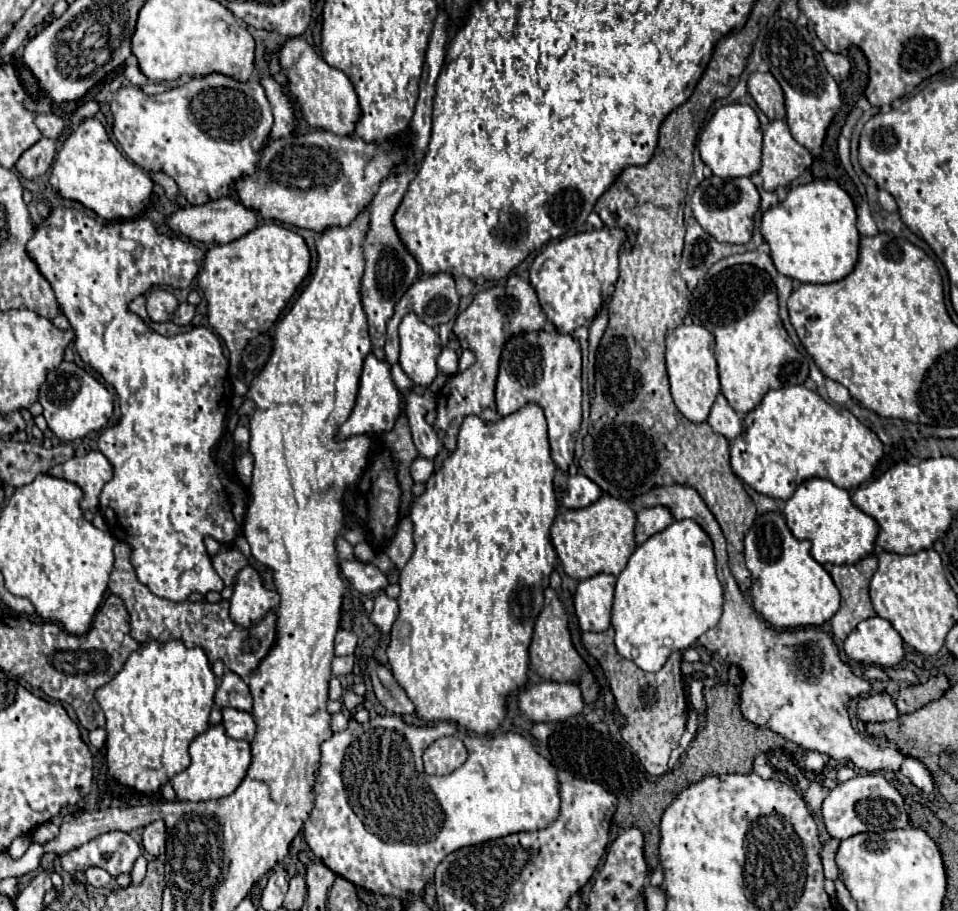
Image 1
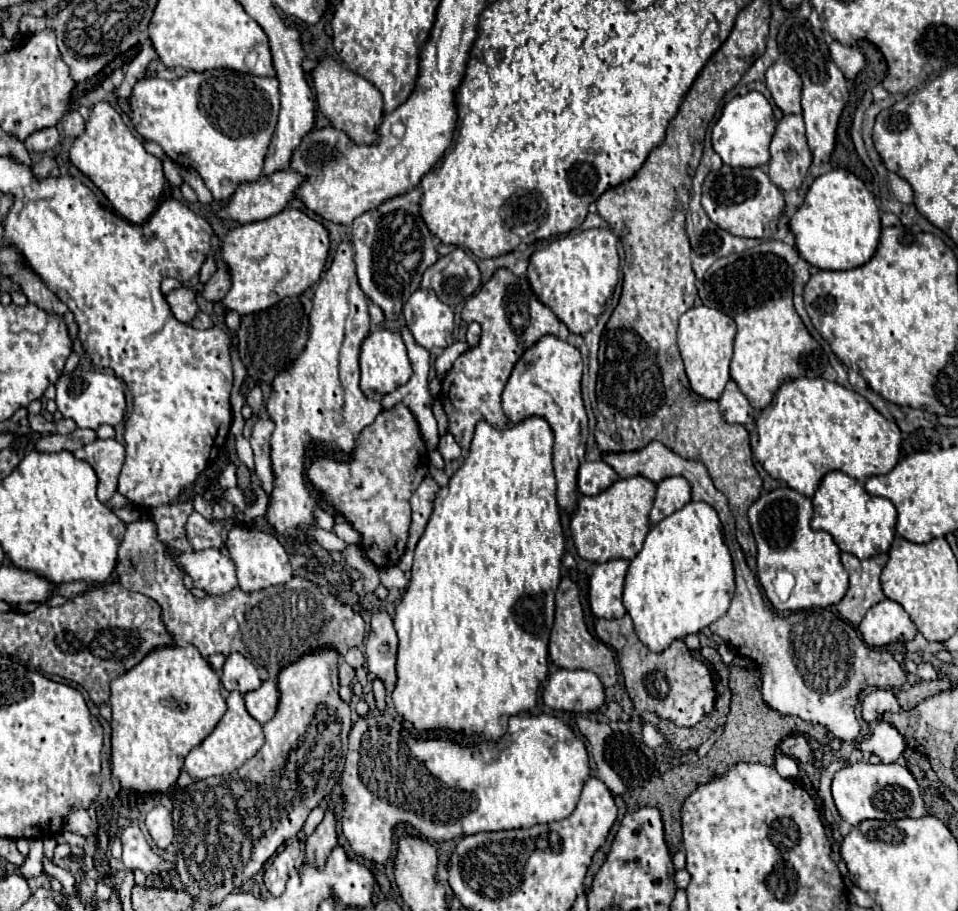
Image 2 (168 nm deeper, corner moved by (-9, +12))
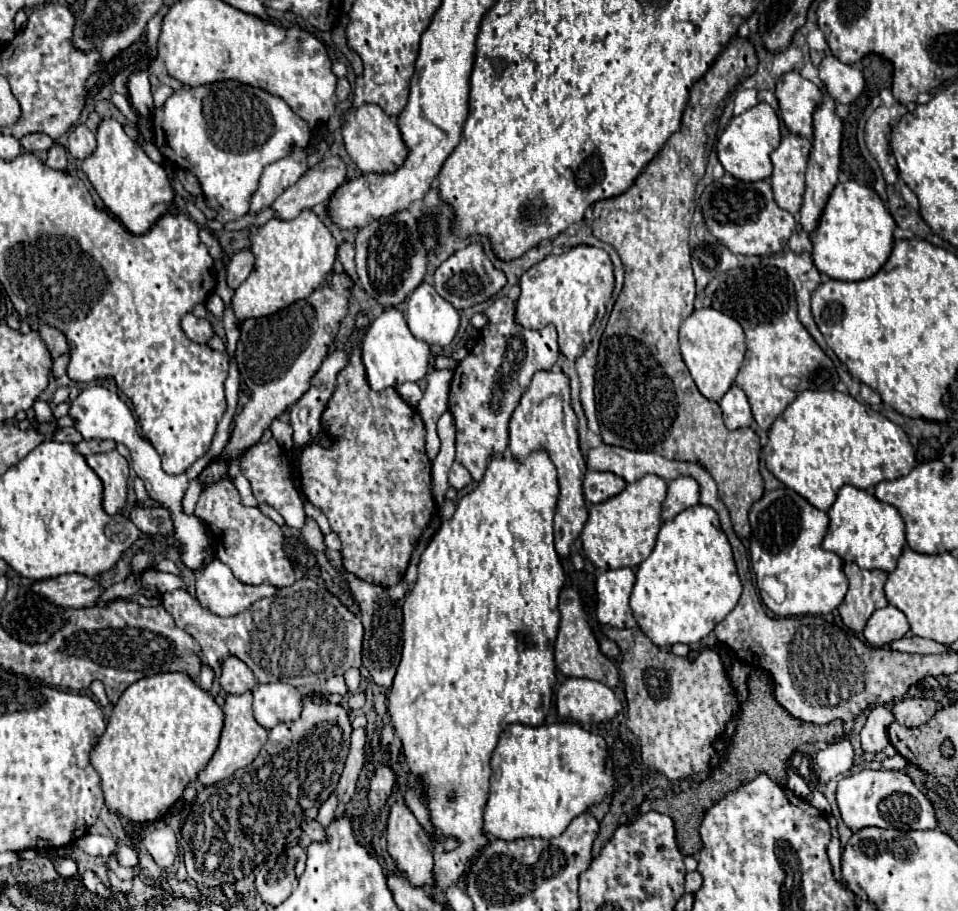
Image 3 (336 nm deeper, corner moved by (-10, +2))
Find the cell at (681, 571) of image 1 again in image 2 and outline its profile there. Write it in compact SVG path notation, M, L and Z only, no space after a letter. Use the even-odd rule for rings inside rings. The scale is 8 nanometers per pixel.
M691 501L683 509L675 511L673 515L665 517L661 523L651 527L643 549L633 561L629 561L625 591L623 591L623 605L633 619L639 641L649 651L661 653L675 639L683 639L691 633L699 633L703 627L717 621L729 609L733 591L735 591L733 561L723 539L721 521L711 505L705 505L701 501L699 503Z

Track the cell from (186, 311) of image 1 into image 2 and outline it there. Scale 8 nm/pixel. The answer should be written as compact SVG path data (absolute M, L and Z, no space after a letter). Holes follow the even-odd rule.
M221 267L221 269L217 269L215 275L205 283L201 295L203 295L203 299L217 303L217 301L221 301L221 299L225 297L225 293L229 291L229 287L231 287L229 273L227 273L225 267Z

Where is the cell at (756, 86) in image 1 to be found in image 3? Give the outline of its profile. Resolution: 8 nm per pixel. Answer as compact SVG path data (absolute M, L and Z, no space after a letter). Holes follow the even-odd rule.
M786 73L776 83L776 99L780 103L780 113L786 127L794 135L810 139L814 135L812 115L822 103L824 91L812 81L804 79L800 73Z

